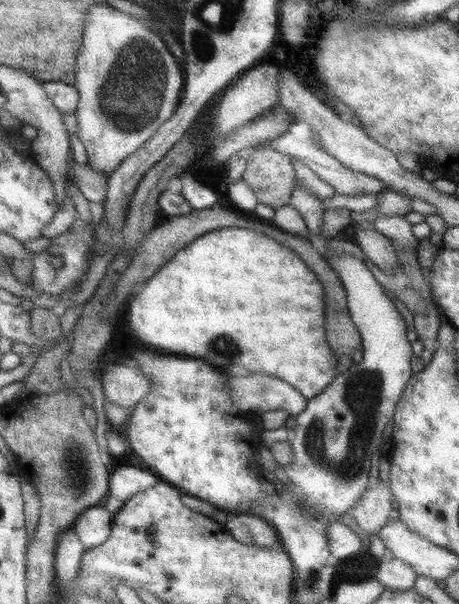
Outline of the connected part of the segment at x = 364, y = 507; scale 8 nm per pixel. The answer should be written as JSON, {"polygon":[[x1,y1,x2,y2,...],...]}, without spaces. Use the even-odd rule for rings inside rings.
{"polygon":[[381,458,379,462,379,477,380,481,373,484,370,489,366,489,359,503,350,510,350,514,354,516,358,527,362,529,363,536,369,533,376,533,378,535,379,529,390,520,390,513,394,509,395,499,390,487,390,462]]}

